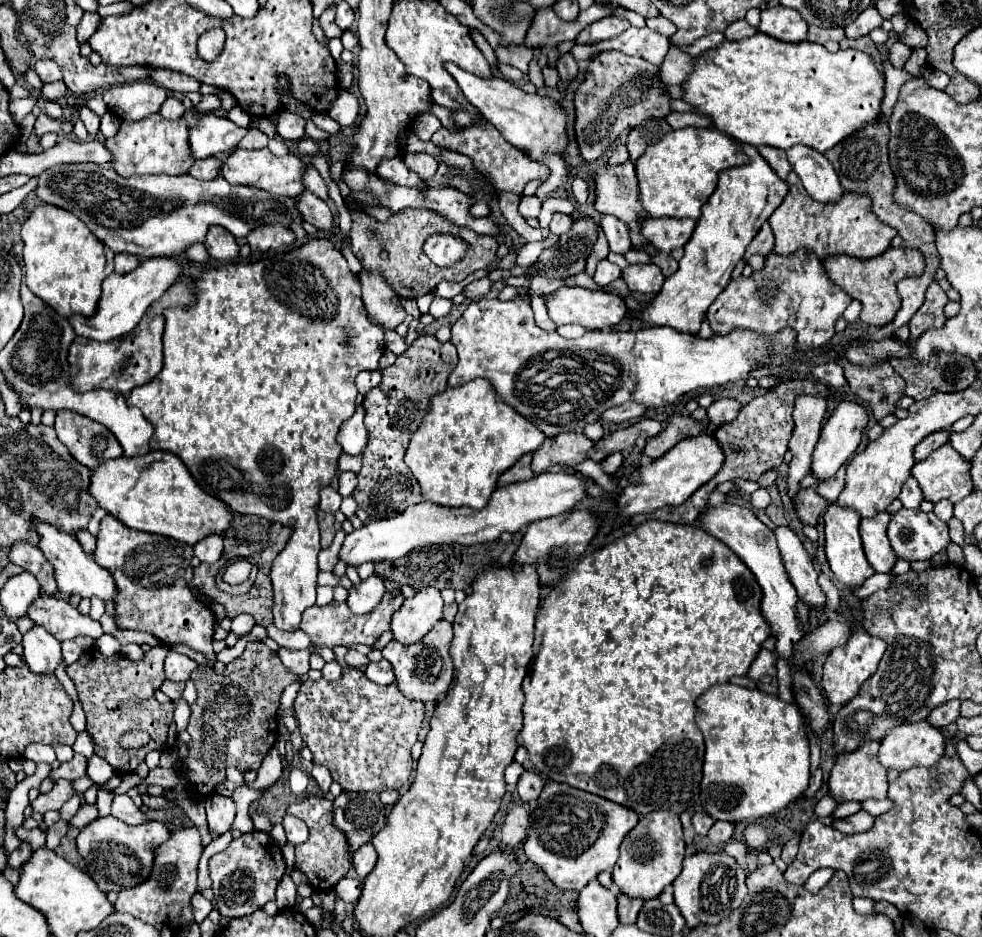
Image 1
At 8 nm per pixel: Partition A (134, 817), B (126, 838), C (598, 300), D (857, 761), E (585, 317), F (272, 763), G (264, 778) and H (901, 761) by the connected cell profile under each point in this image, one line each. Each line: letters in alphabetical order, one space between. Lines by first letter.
A
B
C E
D
F G
H

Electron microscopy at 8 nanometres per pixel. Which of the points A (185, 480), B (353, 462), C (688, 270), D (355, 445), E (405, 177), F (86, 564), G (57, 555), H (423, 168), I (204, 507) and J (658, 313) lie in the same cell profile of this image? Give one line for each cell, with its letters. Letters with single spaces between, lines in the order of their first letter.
A I
B
C J
D
E
F G
H

